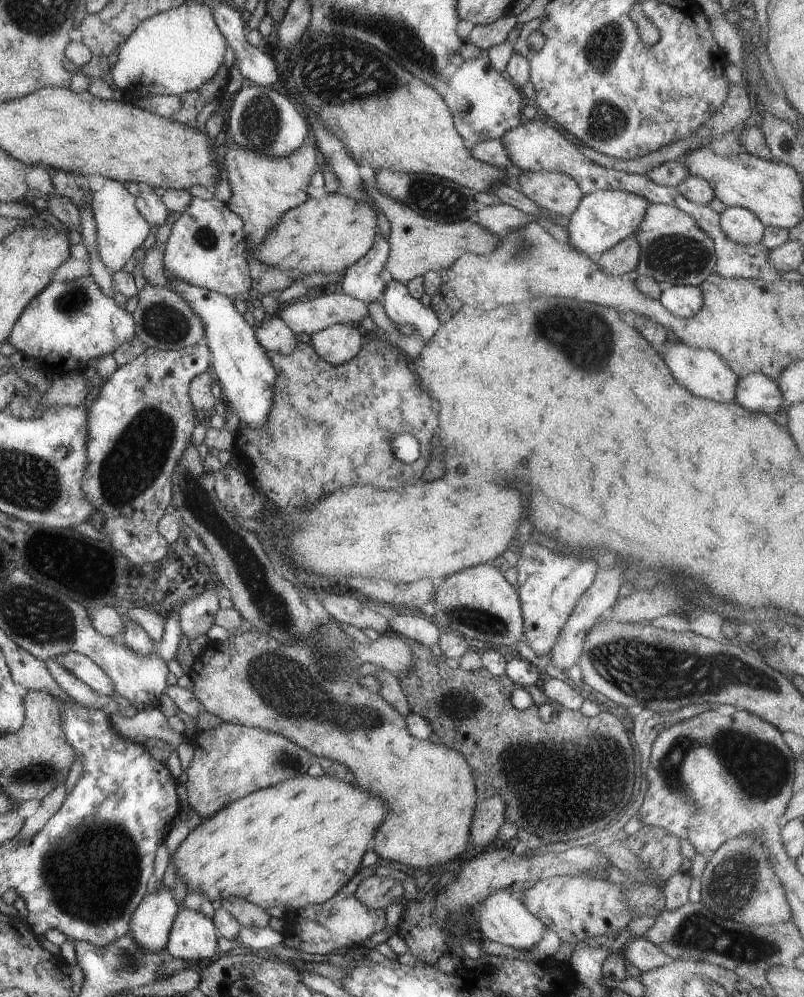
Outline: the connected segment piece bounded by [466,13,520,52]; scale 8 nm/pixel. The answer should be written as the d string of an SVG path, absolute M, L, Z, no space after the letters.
M512 13L502 15L493 23L474 25L470 33L466 35L466 40L478 46L483 52L487 52L491 46L504 42L515 30L519 29L519 26L516 15Z

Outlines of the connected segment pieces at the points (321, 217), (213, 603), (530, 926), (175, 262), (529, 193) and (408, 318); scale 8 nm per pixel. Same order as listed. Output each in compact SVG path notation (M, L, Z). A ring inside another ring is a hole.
M337 192L327 194L320 199L309 198L305 203L282 214L279 221L266 233L266 238L255 246L251 256L263 262L266 266L276 267L283 271L292 272L294 278L298 279L312 272L324 272L324 274L339 274L362 258L367 250L373 245L376 231L378 230L378 210L369 204L355 201L344 197Z
M206 586L206 590L182 606L179 611L178 624L190 642L200 635L206 635L215 624L215 614L222 606L223 601L218 598L214 587Z
M506 889L499 890L491 894L475 910L476 925L479 927L475 930L479 934L478 939L494 940L501 942L506 946L530 951L534 950L537 944L544 936L545 926L536 918L520 898L512 896Z
M192 197L176 222L173 222L163 256L165 270L173 277L226 296L248 293L252 277L243 226L242 218L231 211L227 203L215 198L204 200Z
M522 171L517 181L519 191L544 211L569 218L585 195L571 176L558 171Z
M393 280L384 289L380 298L385 313L398 327L412 324L418 330L418 337L427 341L440 328L438 316L421 301L412 298L405 283Z

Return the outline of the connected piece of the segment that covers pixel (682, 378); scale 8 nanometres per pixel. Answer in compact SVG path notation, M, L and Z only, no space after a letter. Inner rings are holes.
M680 340L678 343L666 342L663 345L665 345L664 351L660 354L680 386L690 390L698 398L708 398L708 400L716 400L716 402L735 402L735 386L739 376L718 353L710 349L688 346Z

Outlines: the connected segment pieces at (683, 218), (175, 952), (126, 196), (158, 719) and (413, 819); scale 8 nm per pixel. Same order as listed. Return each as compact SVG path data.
M650 203L644 218L634 232L639 242L640 256L635 268L639 276L671 285L698 287L715 272L717 256L713 238L687 212L664 203Z
M182 908L173 922L165 950L176 958L193 962L195 967L202 966L220 954L218 937L213 918Z
M104 179L102 189L94 192L90 205L97 228L97 249L102 262L113 274L132 260L132 253L144 242L152 225L139 213L135 197L124 187L123 181Z
M158 707L139 710L134 716L111 714L110 720L114 729L130 739L131 742L145 744L151 739L159 738L168 743L172 750L177 751L177 745L187 740L185 734L175 733L169 725L169 720Z
M336 621L327 624L319 623L320 626L313 632L311 637L298 639L292 644L278 642L266 631L259 631L258 629L250 629L248 627L248 630L242 634L232 635L225 640L223 647L206 648L206 650L194 660L191 671L188 673L195 684L193 693L198 697L198 700L203 704L203 708L206 709L206 711L219 716L224 723L232 723L235 725L240 723L247 727L259 727L265 731L285 736L296 744L299 744L302 748L305 748L310 754L313 754L313 756L336 760L336 762L348 767L355 775L357 785L367 793L376 794L376 796L383 800L387 807L386 818L381 822L378 830L374 833L371 843L372 850L378 853L381 858L397 860L402 864L414 866L414 868L418 868L418 866L422 866L422 868L426 868L426 866L438 866L438 864L444 864L445 862L454 860L466 850L466 846L469 844L472 817L474 816L474 811L478 803L477 788L470 765L456 750L449 749L444 744L437 745L428 740L422 740L412 736L408 730L405 716L402 716L378 690L367 689L358 683L358 680L360 680L362 676L355 671L355 668L360 666L362 662L360 662L360 660L355 661L348 655L348 650L353 648L353 640L354 642L356 642L356 640L342 631Z

